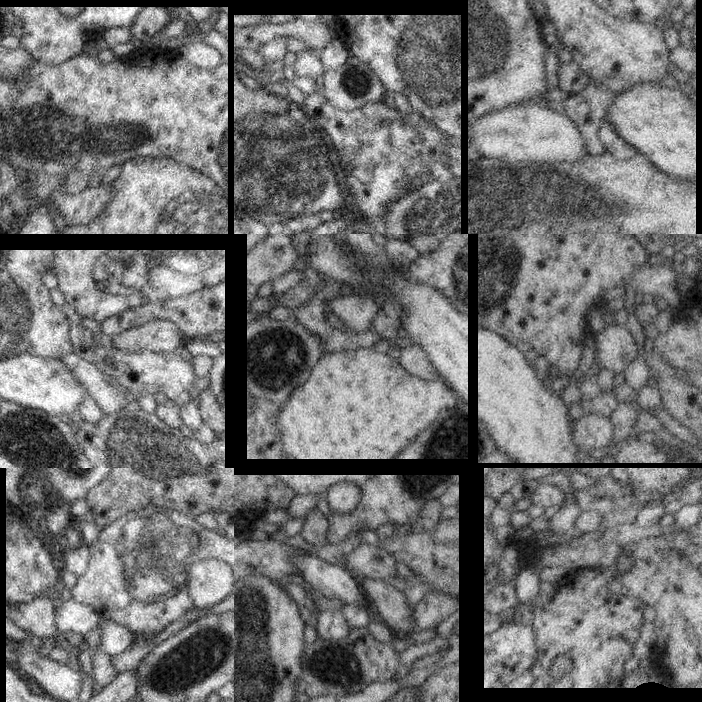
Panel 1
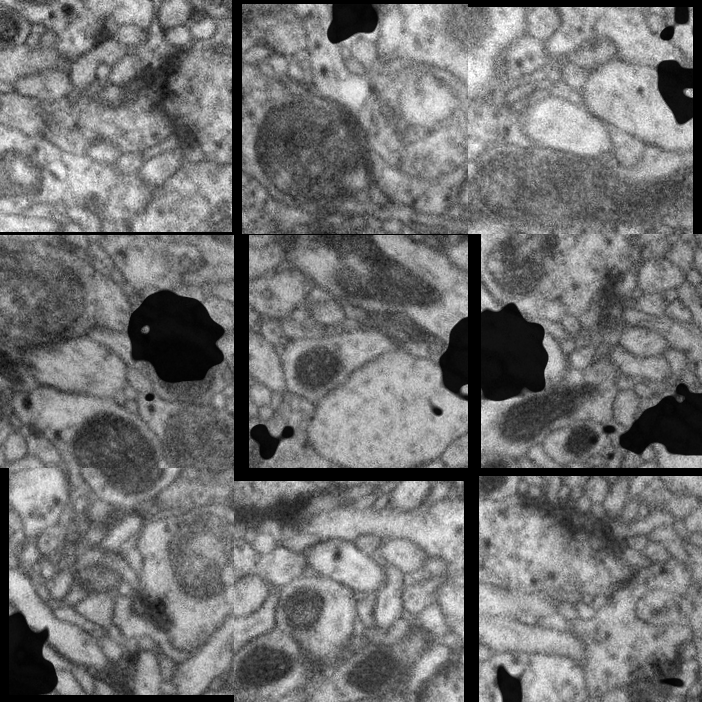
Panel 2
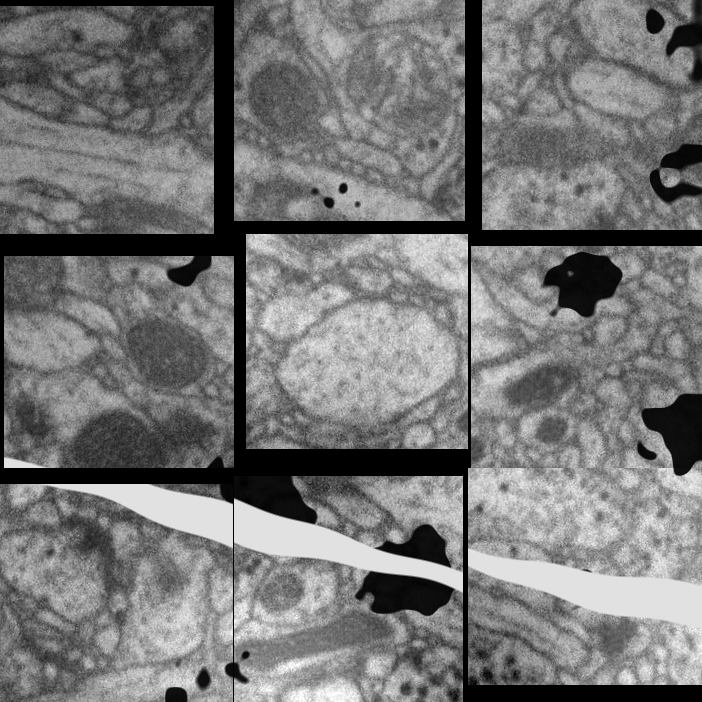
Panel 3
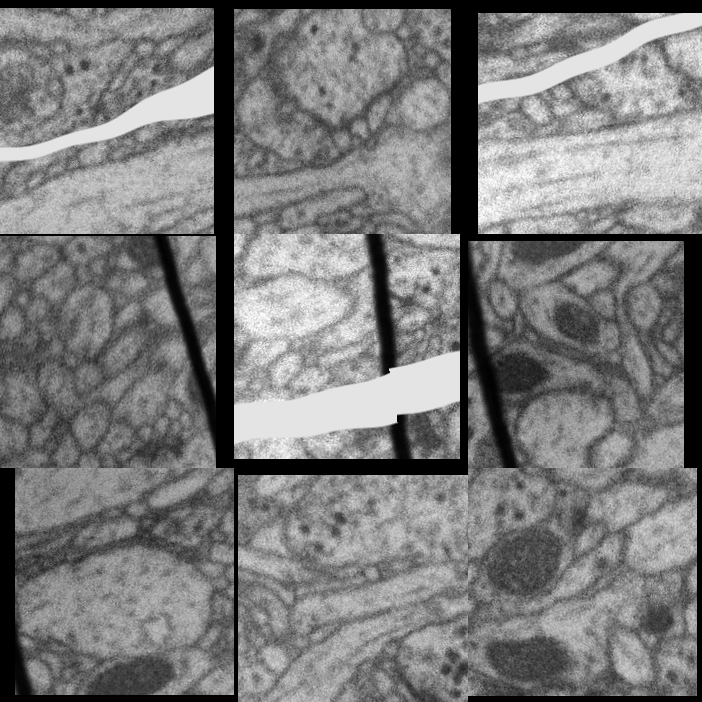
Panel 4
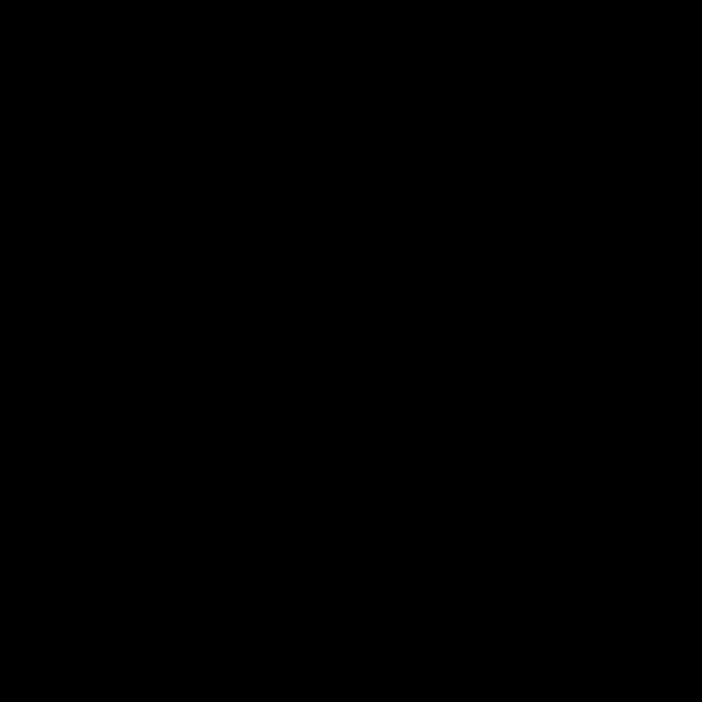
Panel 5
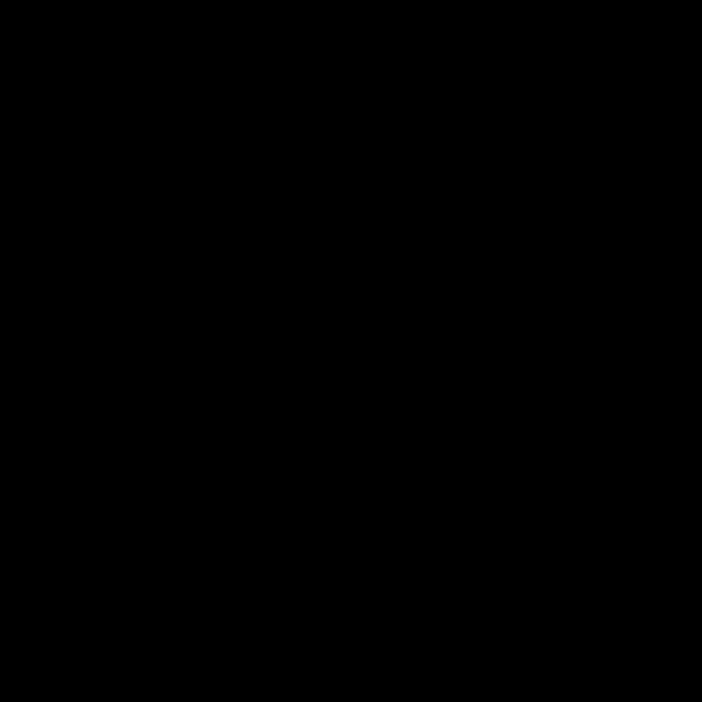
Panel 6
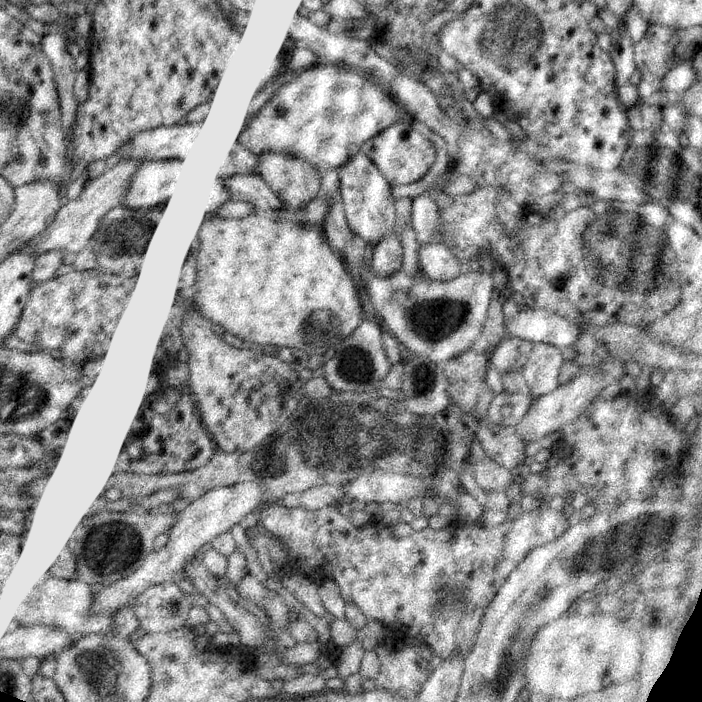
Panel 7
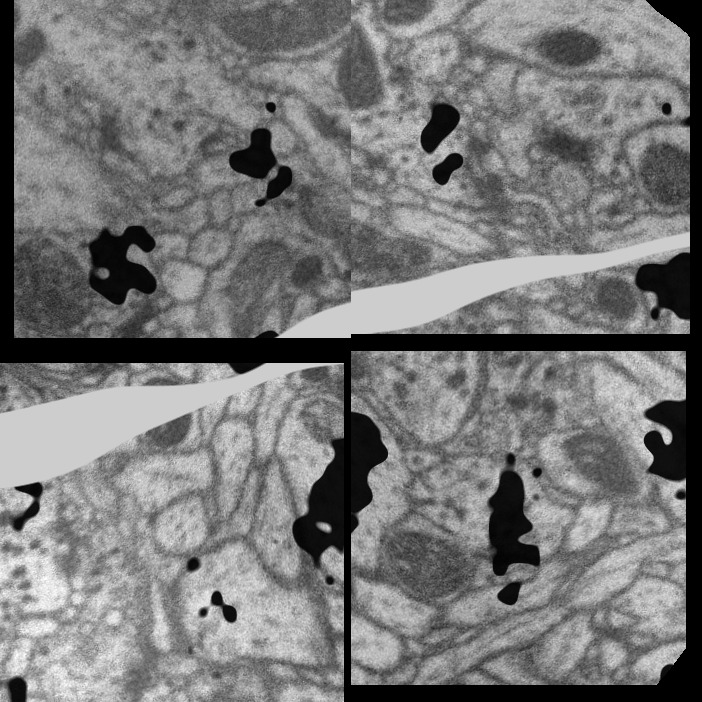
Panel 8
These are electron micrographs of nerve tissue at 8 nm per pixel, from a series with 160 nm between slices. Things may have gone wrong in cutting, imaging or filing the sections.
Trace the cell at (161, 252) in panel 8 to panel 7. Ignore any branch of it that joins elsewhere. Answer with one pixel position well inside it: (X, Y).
(540, 371)

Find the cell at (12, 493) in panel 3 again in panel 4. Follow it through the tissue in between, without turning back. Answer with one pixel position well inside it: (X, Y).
(634, 663)

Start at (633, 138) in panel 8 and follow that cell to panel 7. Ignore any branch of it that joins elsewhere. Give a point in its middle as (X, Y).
(100, 674)

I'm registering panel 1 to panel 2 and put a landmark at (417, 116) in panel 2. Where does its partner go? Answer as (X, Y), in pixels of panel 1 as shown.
(380, 141)

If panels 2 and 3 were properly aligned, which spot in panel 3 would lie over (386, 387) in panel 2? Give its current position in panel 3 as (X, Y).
(370, 335)

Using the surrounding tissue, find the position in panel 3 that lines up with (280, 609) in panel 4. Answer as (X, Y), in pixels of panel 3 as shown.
(654, 632)

